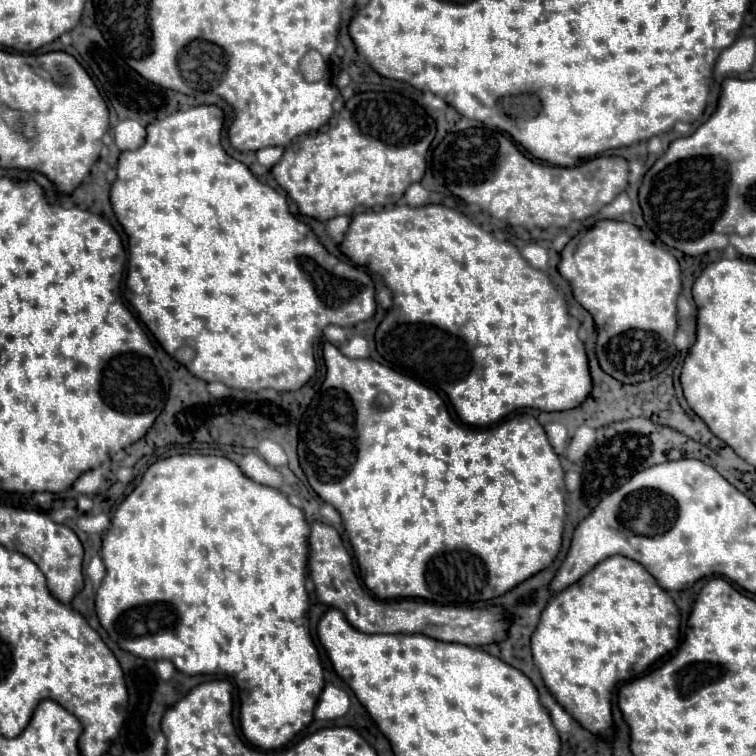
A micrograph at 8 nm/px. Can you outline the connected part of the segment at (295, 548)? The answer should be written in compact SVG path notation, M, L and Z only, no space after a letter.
M178 454L178 456L170 456L166 460L158 460L154 462L142 476L140 484L124 498L124 502L118 506L118 510L114 512L112 516L112 526L110 530L104 534L104 540L102 540L102 560L106 564L106 576L100 584L100 588L96 590L96 616L102 624L102 628L108 632L108 636L126 652L138 656L138 658L144 658L144 660L170 660L176 670L184 672L184 674L220 674L220 676L228 676L230 680L234 680L234 686L238 690L238 694L244 698L244 696L250 696L248 702L240 702L240 728L242 728L242 734L244 738L256 746L256 748L262 748L262 750L276 750L276 748L282 748L284 744L288 744L304 726L308 726L312 722L312 714L314 714L314 706L316 706L316 700L324 688L324 674L322 674L322 664L320 664L320 656L318 656L318 650L316 646L312 644L312 638L310 638L310 628L308 628L308 592L304 588L304 582L306 582L306 560L308 560L308 534L310 534L310 526L302 514L300 508L292 506L286 496L280 494L280 490L276 488L270 488L270 486L262 486L262 484L256 484L252 482L250 478L246 478L240 468L228 460L228 458L218 458L218 456L202 456L202 454L194 454L194 456L188 456L188 454Z

